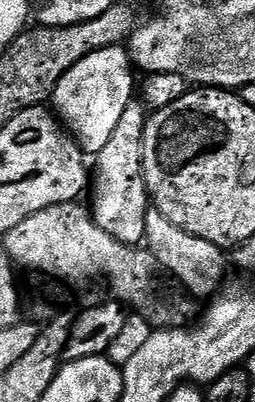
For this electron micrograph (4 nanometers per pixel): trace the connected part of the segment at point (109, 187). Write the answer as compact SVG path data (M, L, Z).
M133 101L129 104L122 113L122 118L116 125L114 133L107 140L106 147L103 147L100 153L95 154L94 176L90 181L92 218L96 220L98 227L102 227L102 231L106 231L106 235L114 235L114 239L127 245L139 246L148 232L149 214L144 213L145 194L143 192L133 195L132 206L129 209L116 205L116 197L122 196L124 189L147 190L148 178L144 164L144 133L147 118L147 110L141 102Z

